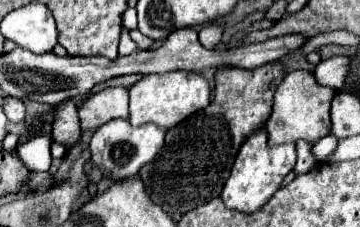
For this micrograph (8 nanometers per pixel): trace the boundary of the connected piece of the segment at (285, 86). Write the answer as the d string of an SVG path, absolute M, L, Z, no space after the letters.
M292 71L288 73L274 93L272 115L268 117L264 129L268 133L270 145L280 143L296 143L300 139L314 143L330 133L330 101L334 97L334 89L318 85L310 71Z

